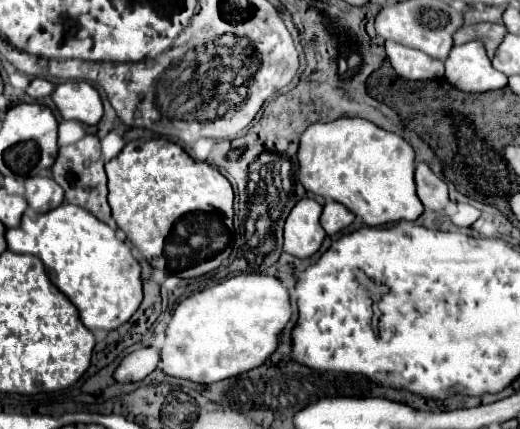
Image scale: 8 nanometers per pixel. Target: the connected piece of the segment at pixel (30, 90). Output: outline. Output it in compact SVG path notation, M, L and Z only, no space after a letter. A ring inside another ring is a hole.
M33 79L27 87L27 95L31 95L33 99L41 99L41 97L47 97L53 93L53 83L47 81L47 79Z

